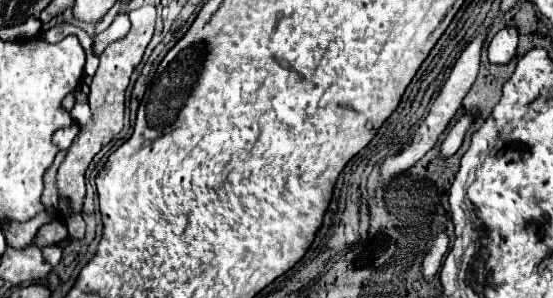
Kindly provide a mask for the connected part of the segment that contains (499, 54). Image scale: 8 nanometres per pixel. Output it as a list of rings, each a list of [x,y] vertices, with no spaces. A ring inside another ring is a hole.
[[[513,25],[503,27],[489,43],[489,61],[495,65],[505,65],[513,59],[517,49],[517,29]]]

